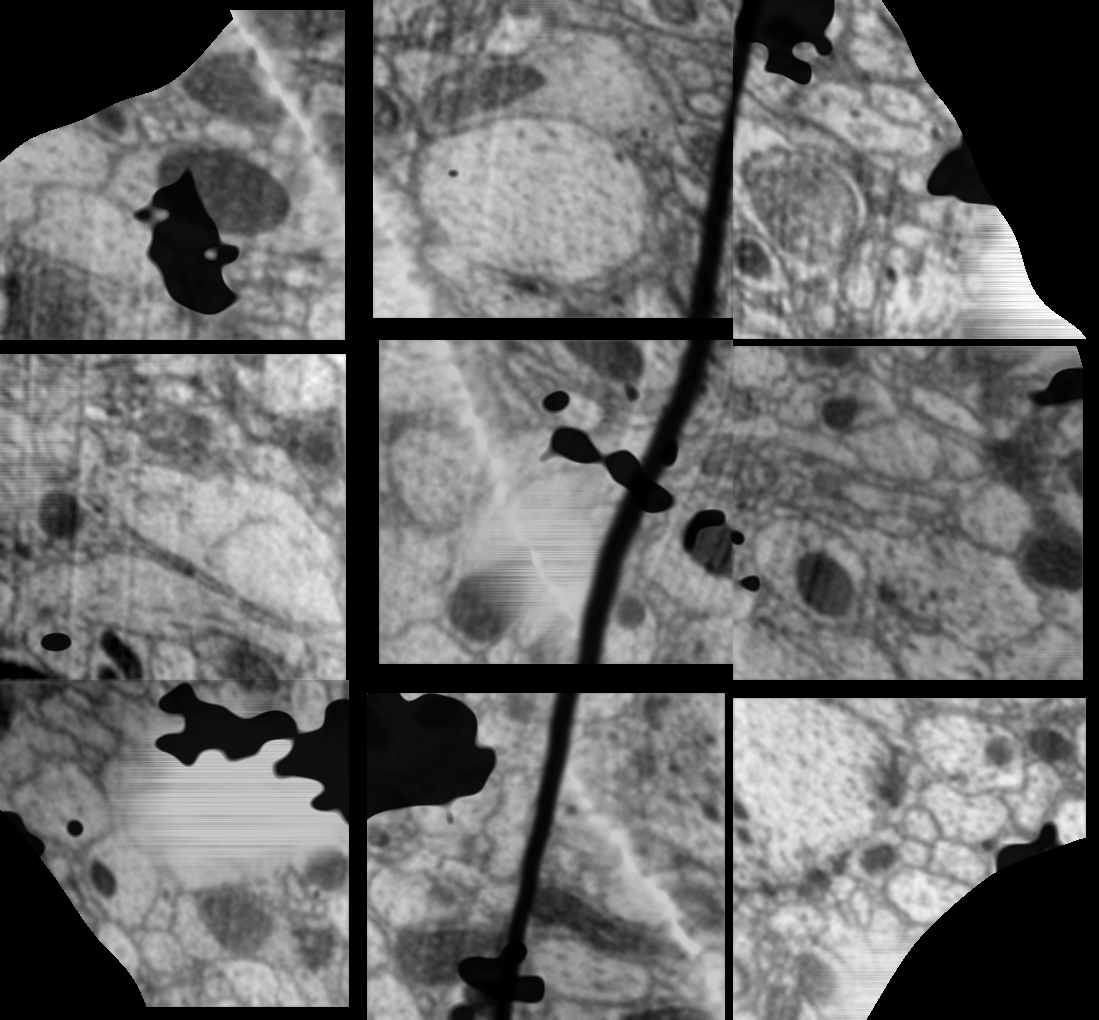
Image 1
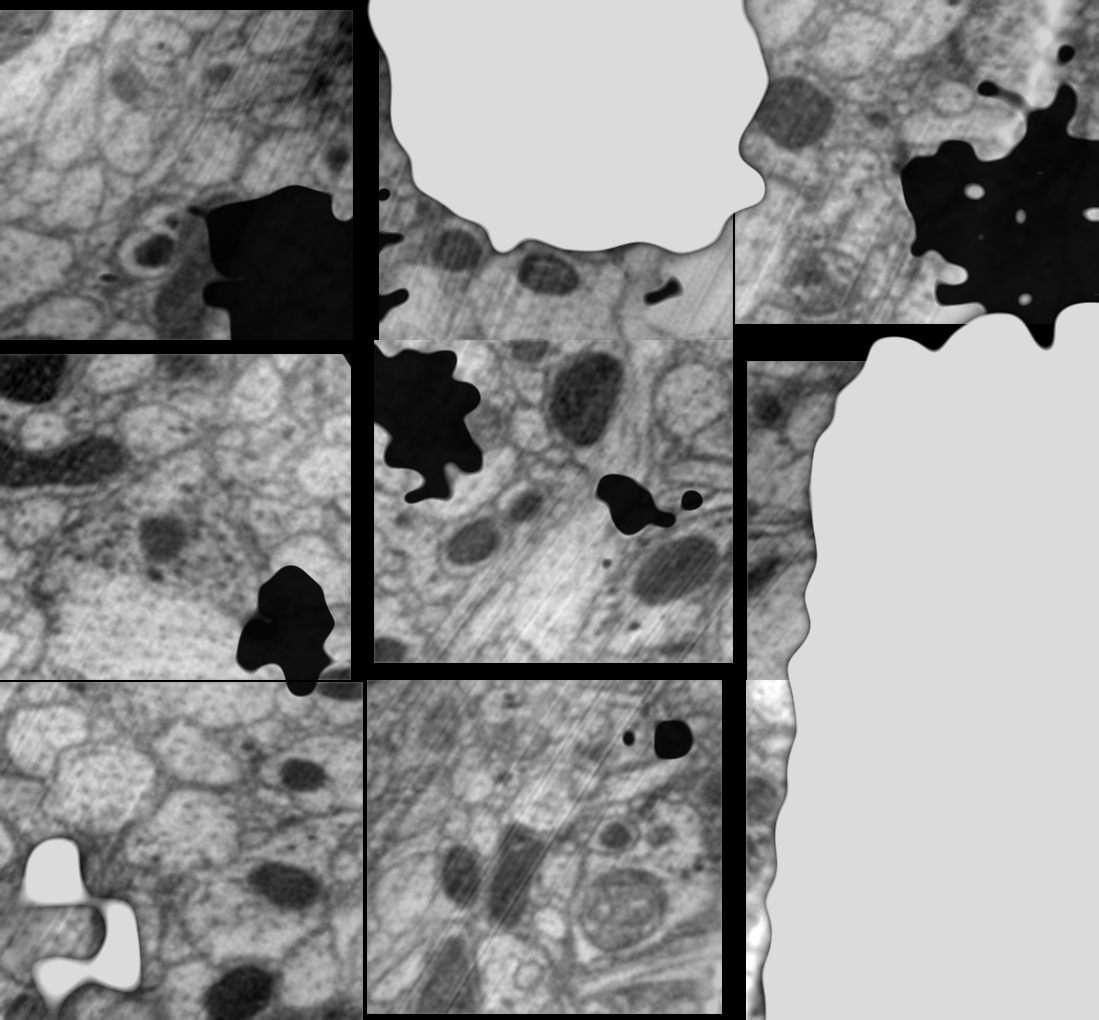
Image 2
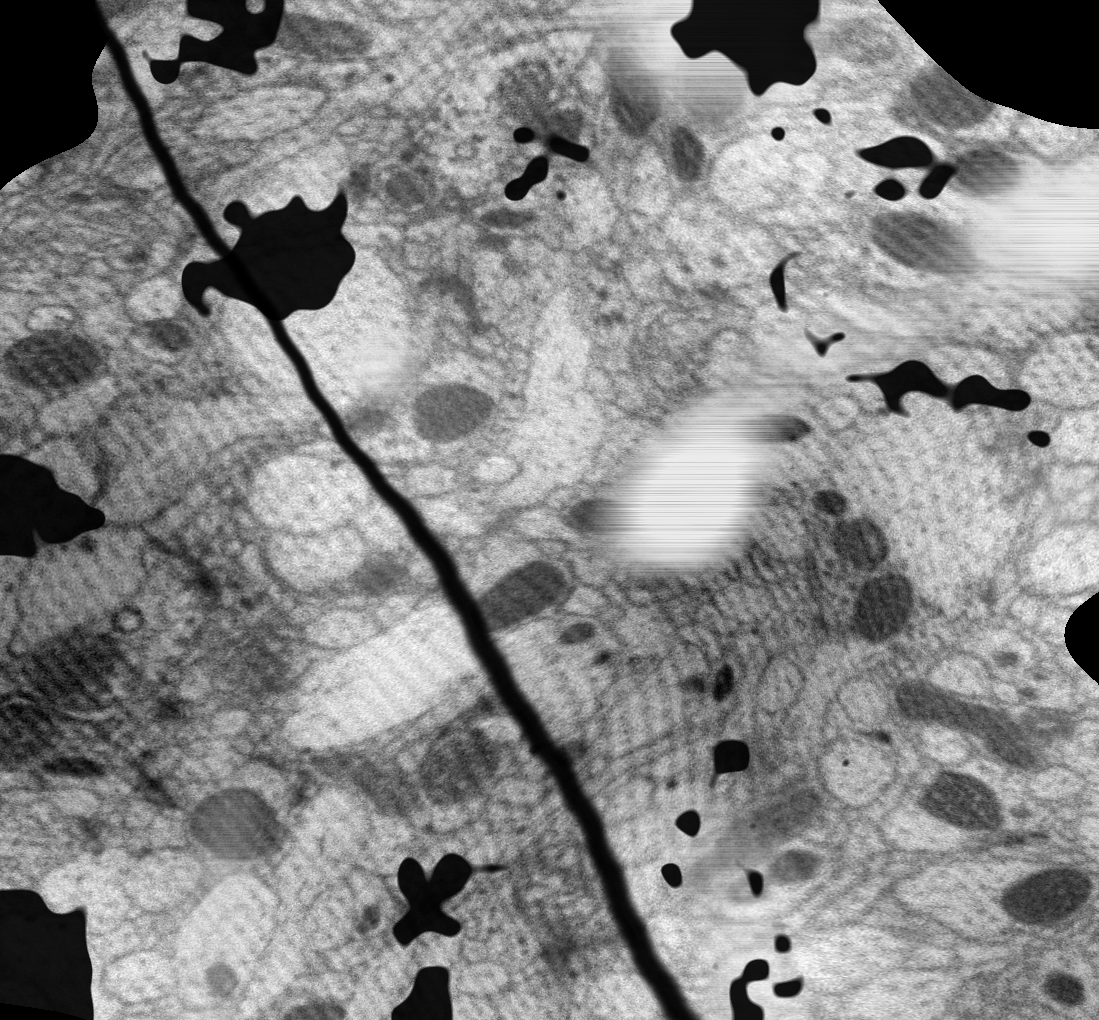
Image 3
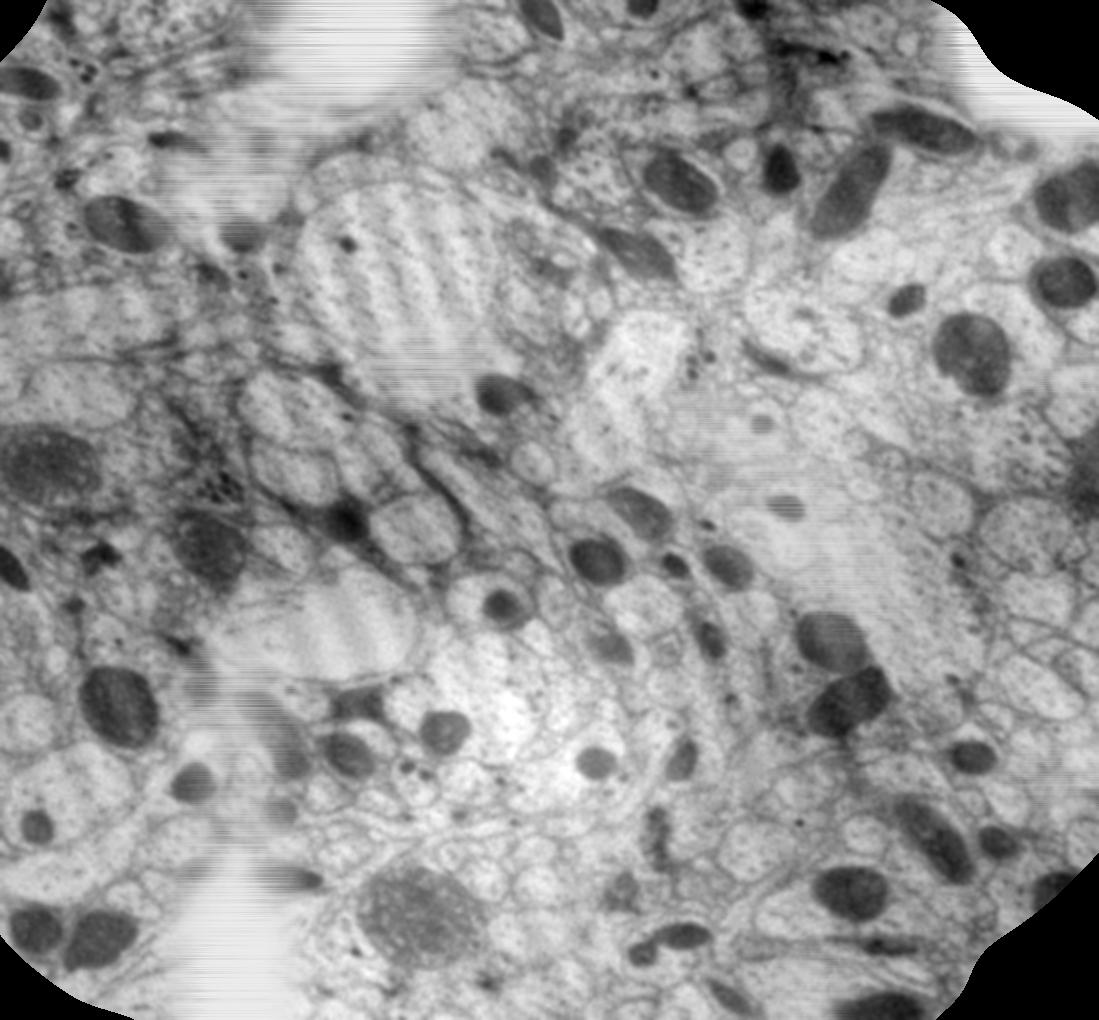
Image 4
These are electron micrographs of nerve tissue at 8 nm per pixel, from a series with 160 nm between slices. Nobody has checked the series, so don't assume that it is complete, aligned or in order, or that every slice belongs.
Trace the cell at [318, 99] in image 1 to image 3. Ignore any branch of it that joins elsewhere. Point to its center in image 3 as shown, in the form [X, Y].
[155, 298]

